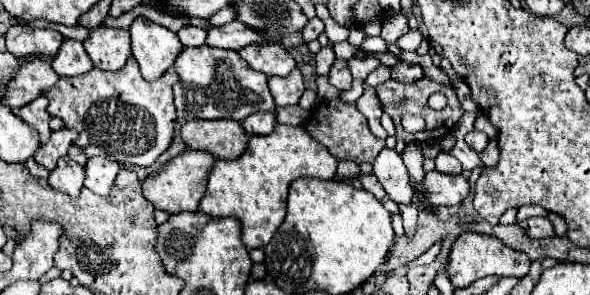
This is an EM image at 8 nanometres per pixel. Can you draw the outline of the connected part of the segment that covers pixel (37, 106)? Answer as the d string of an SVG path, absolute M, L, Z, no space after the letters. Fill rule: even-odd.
M40 95L32 103L28 103L28 105L18 109L20 119L24 119L28 125L32 125L38 131L40 143L46 143L48 137L50 137L50 127L48 127L50 115L46 113L46 105L48 105L48 99L44 95Z

